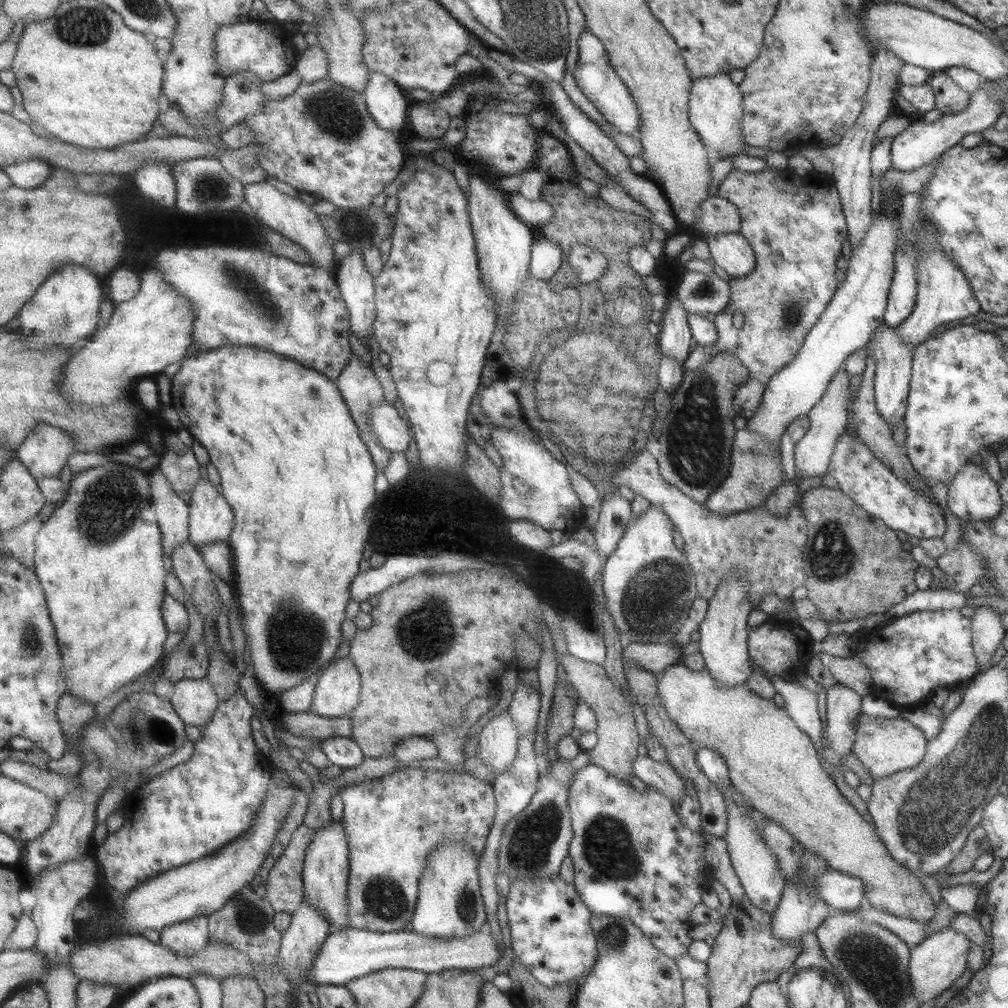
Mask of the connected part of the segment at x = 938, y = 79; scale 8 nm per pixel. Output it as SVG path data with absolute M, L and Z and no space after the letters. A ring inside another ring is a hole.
M945 71L931 74L928 83L934 91L936 109L943 115L962 112L970 105L971 95L956 85Z

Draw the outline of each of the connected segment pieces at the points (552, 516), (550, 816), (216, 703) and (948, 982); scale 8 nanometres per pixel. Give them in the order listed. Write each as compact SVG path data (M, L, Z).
M493 429L491 442L503 458L498 506L510 519L524 519L546 530L573 532L584 527L584 507L572 488L566 465L552 457L544 446L510 429Z
M558 755L547 766L547 771L540 773L539 787L530 804L506 825L502 833L498 853L499 872L506 873L511 883L532 882L536 877L559 873L562 860L569 854L573 839L569 794L575 779L570 761Z
M208 676L178 682L170 698L189 725L205 727L213 721L223 703Z
M944 927L940 932L928 935L918 946L911 949L909 977L911 989L920 1004L940 996L943 990L949 988L968 968L968 953L971 940L952 927Z

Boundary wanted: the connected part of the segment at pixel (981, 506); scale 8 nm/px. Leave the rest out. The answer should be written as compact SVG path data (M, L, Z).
M972 462L954 476L948 484L948 508L959 518L980 522L996 518L1003 500L996 484L981 464Z

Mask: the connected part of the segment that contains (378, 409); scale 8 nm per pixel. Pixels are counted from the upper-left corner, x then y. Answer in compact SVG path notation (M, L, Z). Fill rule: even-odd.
M383 400L371 410L371 429L378 437L379 444L391 453L408 450L412 432L393 403Z

